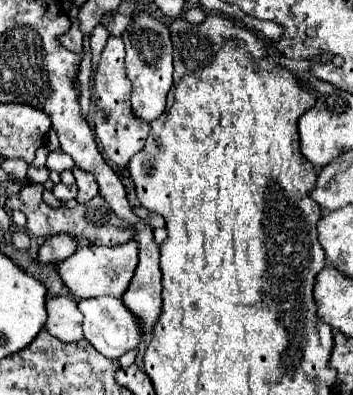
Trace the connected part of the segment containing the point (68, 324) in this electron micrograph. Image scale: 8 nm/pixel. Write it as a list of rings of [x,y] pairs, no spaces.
[[[54,296],[46,300],[46,324],[44,328],[62,342],[82,340],[82,312],[76,306],[74,298]]]

